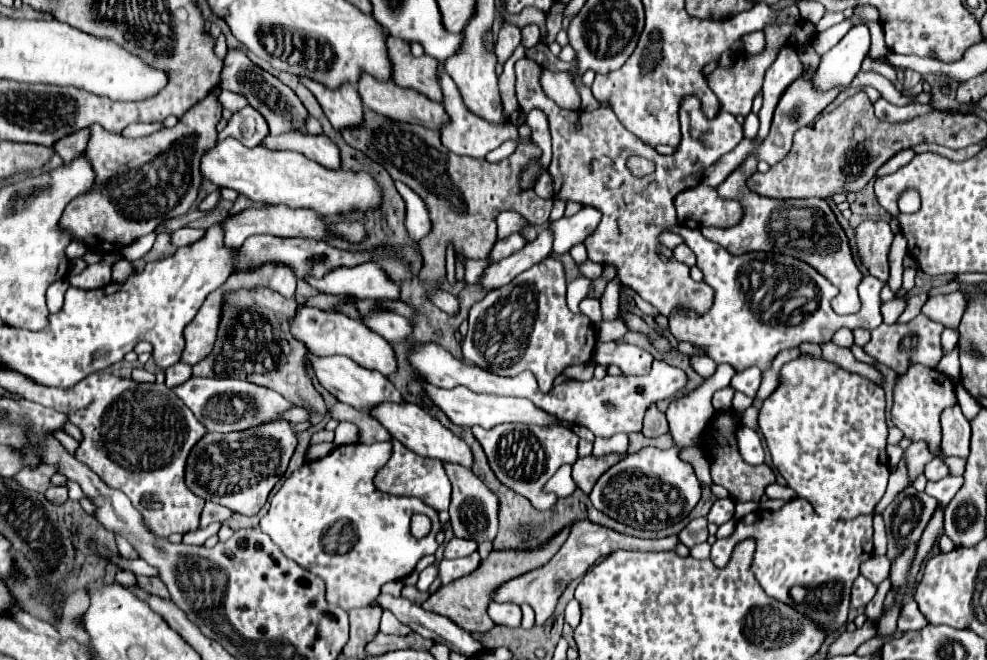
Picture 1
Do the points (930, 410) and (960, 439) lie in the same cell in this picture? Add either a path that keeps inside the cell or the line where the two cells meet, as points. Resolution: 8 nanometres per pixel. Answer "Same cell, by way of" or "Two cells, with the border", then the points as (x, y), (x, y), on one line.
Two cells, with the border (942, 452), (941, 414), (947, 408), (955, 407), (958, 404)

